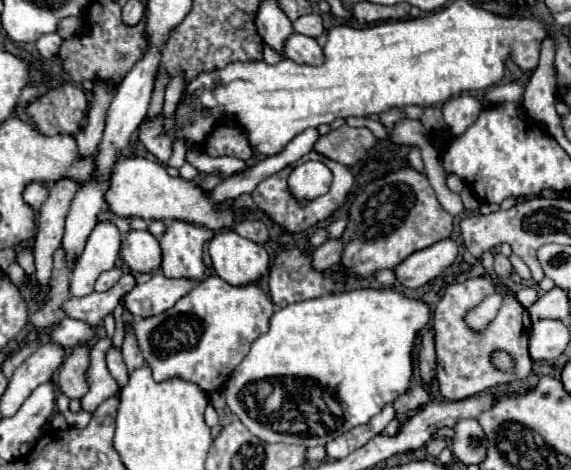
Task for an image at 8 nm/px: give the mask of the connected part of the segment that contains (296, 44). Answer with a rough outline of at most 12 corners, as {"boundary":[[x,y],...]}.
{"boundary":[[293,32],[283,58],[297,64],[321,64],[315,38]]}

